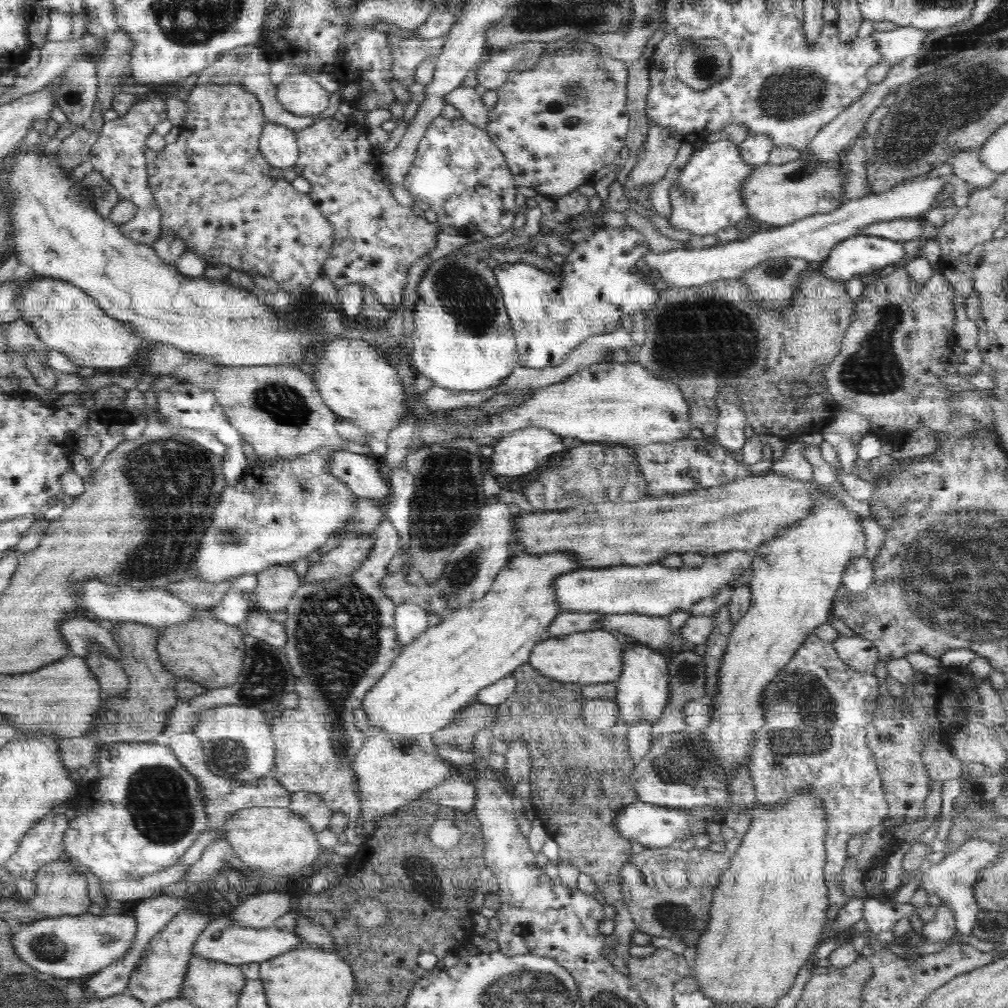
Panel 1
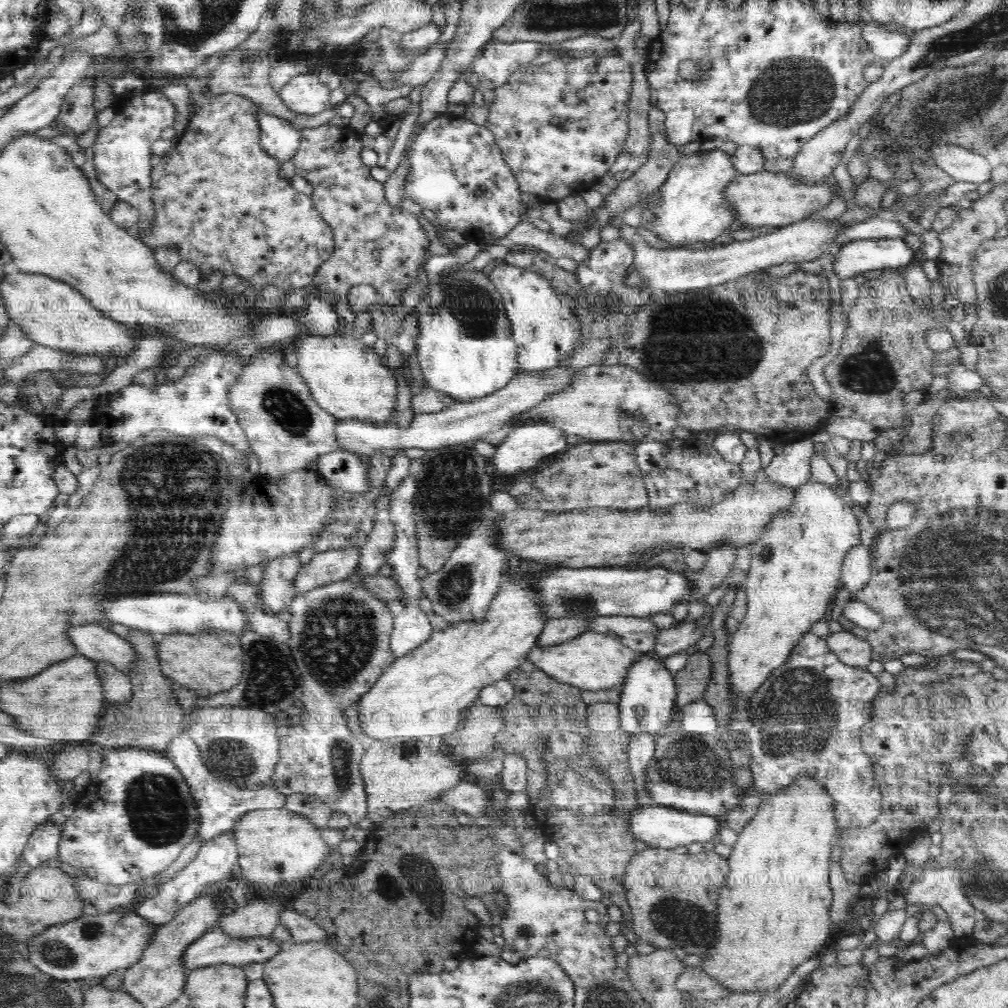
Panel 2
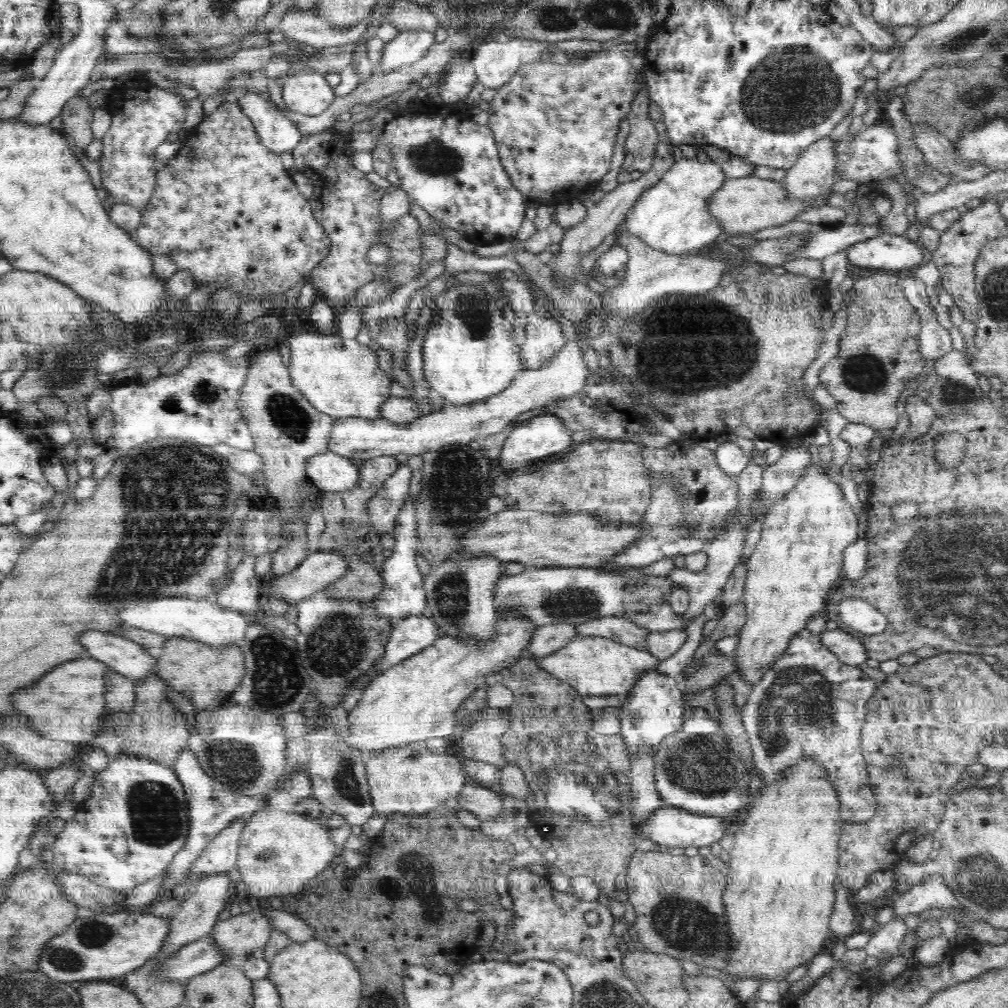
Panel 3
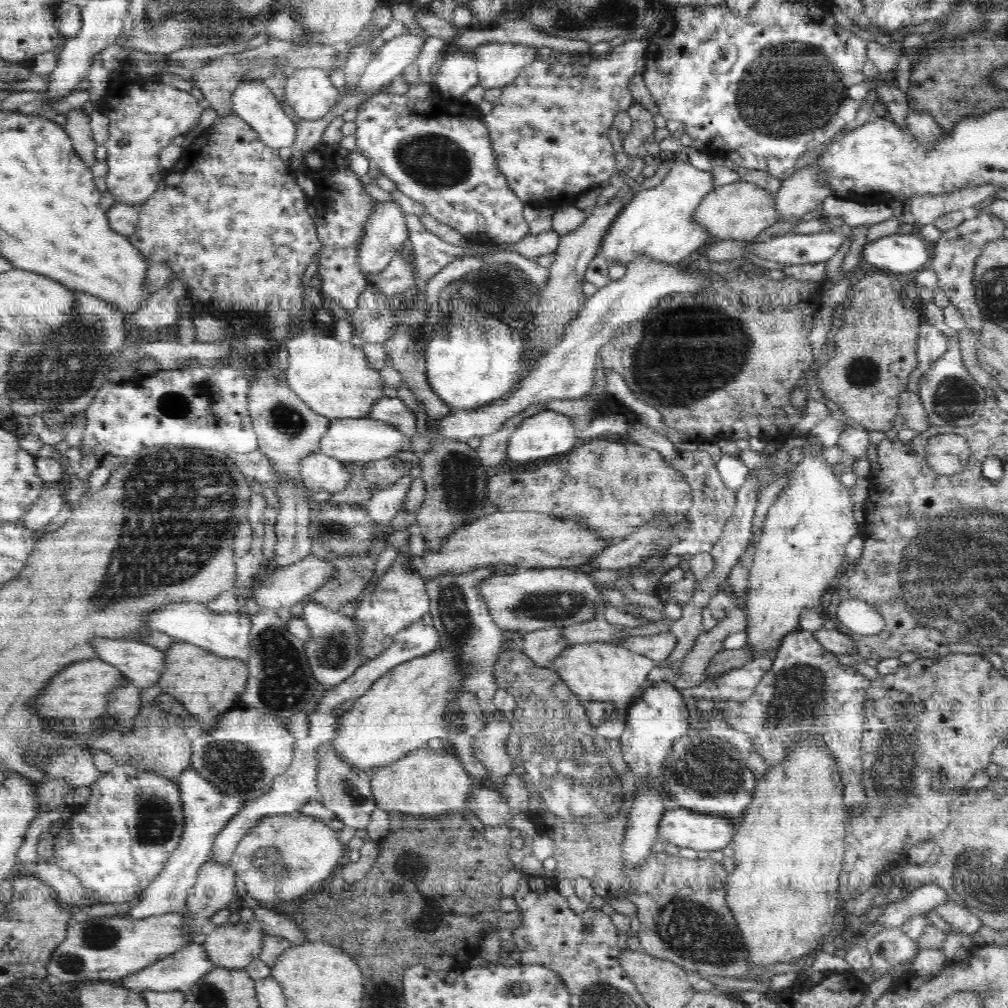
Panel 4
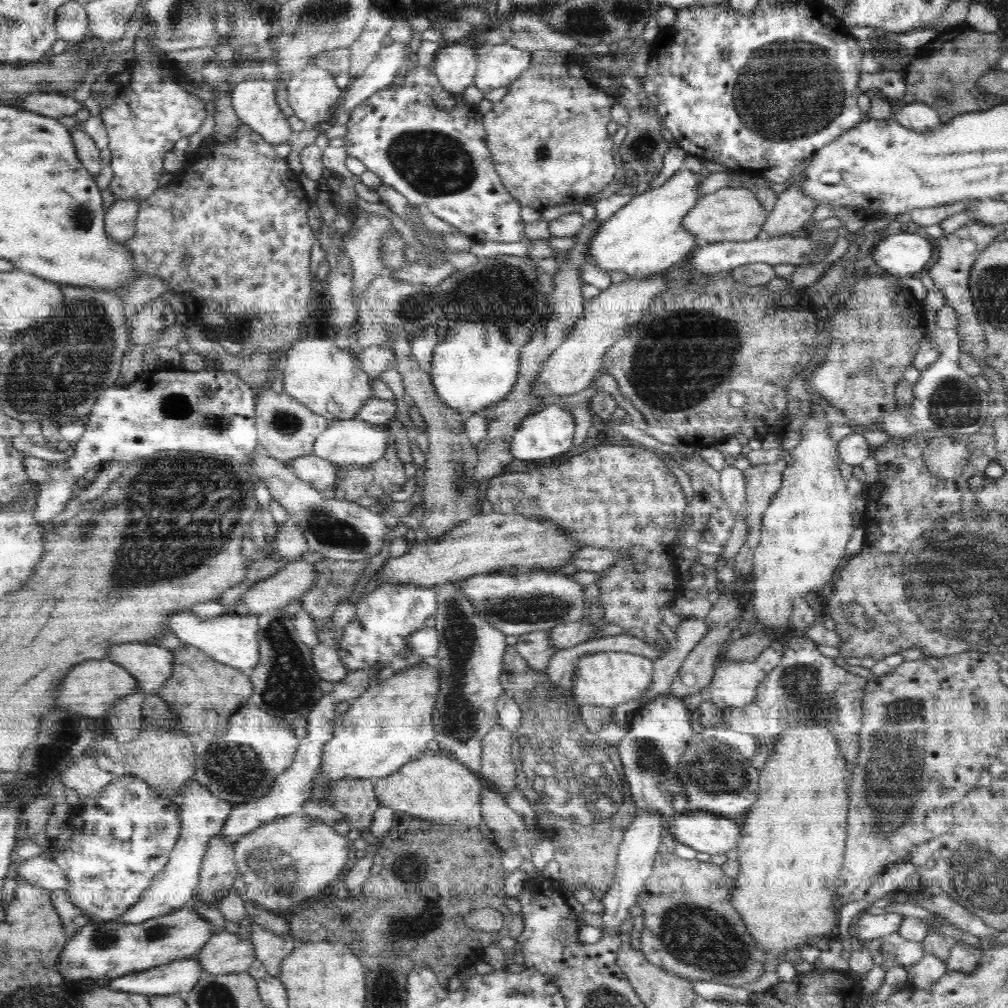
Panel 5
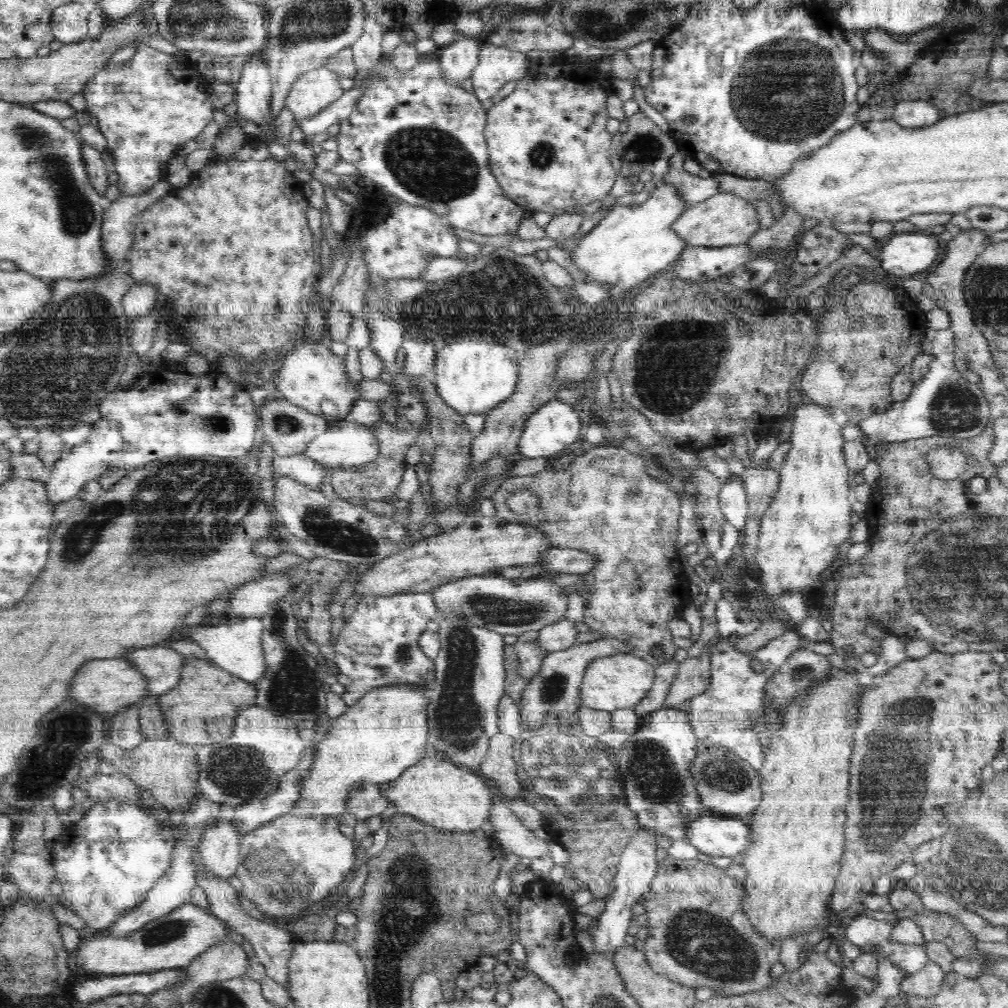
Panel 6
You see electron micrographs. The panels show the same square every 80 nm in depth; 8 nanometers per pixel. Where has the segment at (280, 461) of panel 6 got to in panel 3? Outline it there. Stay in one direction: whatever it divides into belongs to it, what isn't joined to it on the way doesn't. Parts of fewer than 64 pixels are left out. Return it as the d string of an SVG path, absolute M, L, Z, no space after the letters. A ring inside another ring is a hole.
M326 451L307 460L305 476L309 484L325 494L356 488L359 472L352 458Z

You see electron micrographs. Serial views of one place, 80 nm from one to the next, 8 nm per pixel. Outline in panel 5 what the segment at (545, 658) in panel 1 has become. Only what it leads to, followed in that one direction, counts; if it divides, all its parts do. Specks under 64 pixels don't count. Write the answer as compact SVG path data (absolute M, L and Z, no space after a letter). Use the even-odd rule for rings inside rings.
M598 652L579 661L577 674L572 680L572 695L576 704L614 708L638 698L653 681L654 661L628 652Z

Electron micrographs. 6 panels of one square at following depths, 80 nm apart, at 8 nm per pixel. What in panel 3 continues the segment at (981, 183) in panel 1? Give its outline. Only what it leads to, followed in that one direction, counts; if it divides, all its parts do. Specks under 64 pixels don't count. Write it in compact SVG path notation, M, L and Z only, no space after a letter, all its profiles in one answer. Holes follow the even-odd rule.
M918 124L913 126L913 130L914 143L924 155L926 162L950 177L953 183L978 180L990 174L990 169L979 160L963 160L955 151L952 142L932 127Z

